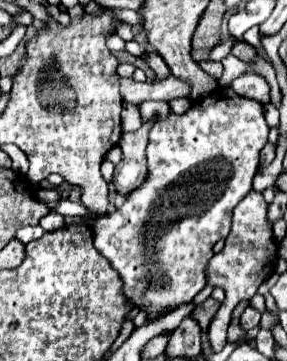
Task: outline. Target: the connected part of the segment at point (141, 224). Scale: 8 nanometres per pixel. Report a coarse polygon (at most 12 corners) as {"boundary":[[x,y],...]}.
{"boundary":[[222,87],[150,129],[94,225],[126,297],[180,307],[252,189],[262,103]]}

